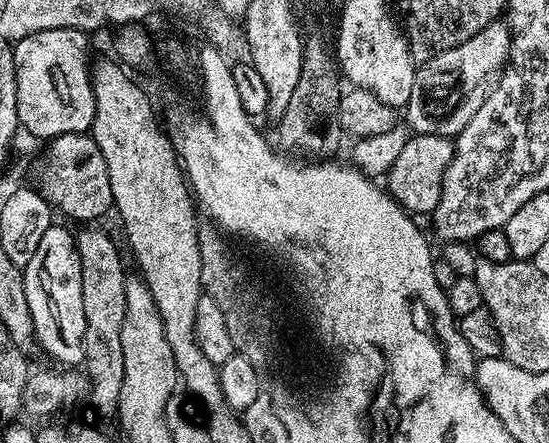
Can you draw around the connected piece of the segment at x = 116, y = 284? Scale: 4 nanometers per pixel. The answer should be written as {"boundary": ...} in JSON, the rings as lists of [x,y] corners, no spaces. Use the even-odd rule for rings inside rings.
{"boundary":[[[86,226],[81,233],[77,233],[76,239],[78,242],[78,253],[80,254],[80,290],[84,290],[84,338],[82,339],[82,349],[86,355],[84,361],[84,372],[88,377],[88,404],[91,404],[96,411],[102,416],[110,416],[110,418],[117,417],[118,403],[120,402],[120,390],[124,386],[124,350],[120,346],[120,330],[124,326],[124,310],[126,309],[126,303],[124,302],[124,290],[126,289],[126,281],[128,279],[128,273],[122,266],[122,256],[118,253],[118,246],[114,242],[113,238],[106,232],[101,232],[98,226]]]}

